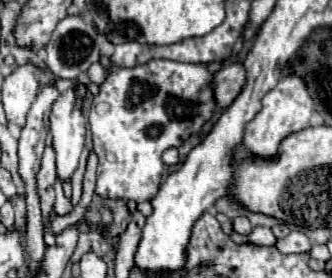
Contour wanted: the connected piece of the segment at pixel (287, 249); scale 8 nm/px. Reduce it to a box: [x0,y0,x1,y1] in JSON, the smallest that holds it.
[275,232,311,254]

